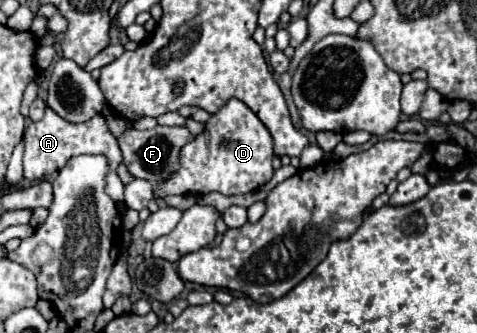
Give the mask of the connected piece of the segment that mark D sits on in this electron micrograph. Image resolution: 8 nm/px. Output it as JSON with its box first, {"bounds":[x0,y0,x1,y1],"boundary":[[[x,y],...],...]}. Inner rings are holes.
{"bounds":[154,98,274,198],"boundary":[[[234,98],[206,122],[206,130],[194,142],[182,148],[180,170],[156,184],[154,198],[166,194],[208,194],[214,190],[226,196],[248,194],[274,176],[272,158],[272,136],[268,128],[244,102]]]}

